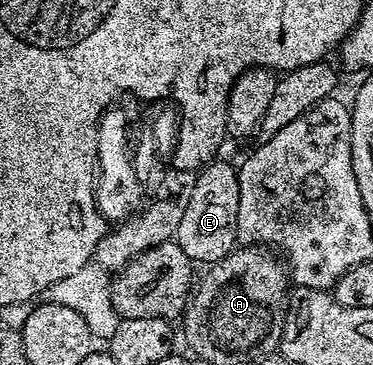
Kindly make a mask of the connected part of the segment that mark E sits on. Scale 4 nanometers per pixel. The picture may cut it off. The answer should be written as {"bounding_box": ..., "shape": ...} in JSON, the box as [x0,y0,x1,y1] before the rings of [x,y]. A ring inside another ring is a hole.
{"bounding_box":[176,159,239,263],"shape":[[[214,159],[196,174],[189,198],[184,198],[183,219],[179,219],[176,242],[194,263],[212,263],[233,252],[238,244],[237,220],[239,219],[238,170],[225,159]]]}

